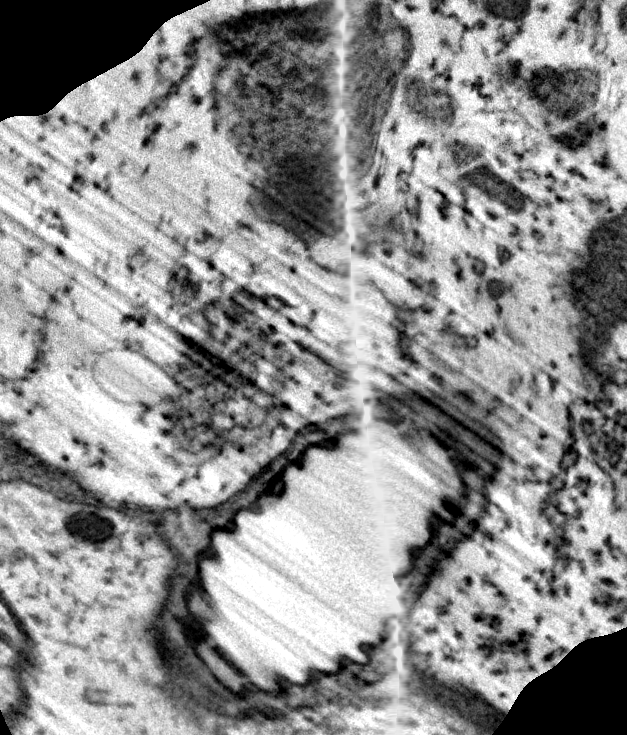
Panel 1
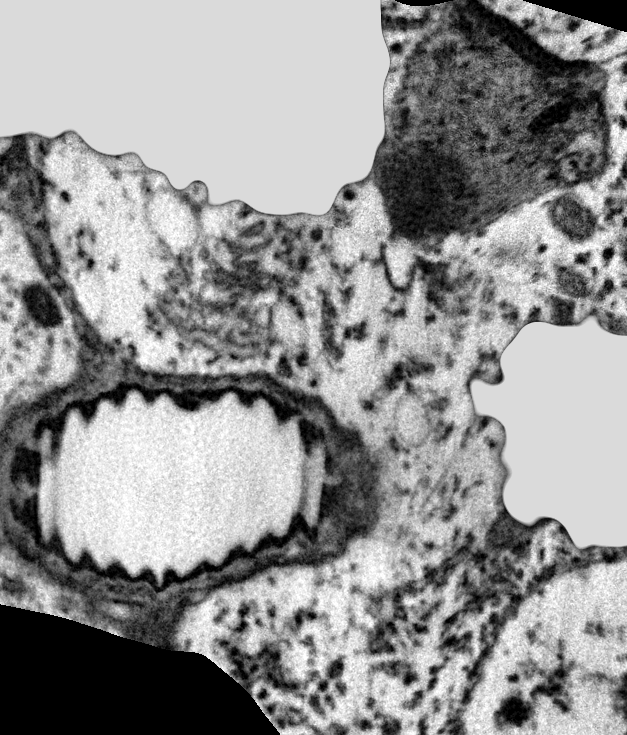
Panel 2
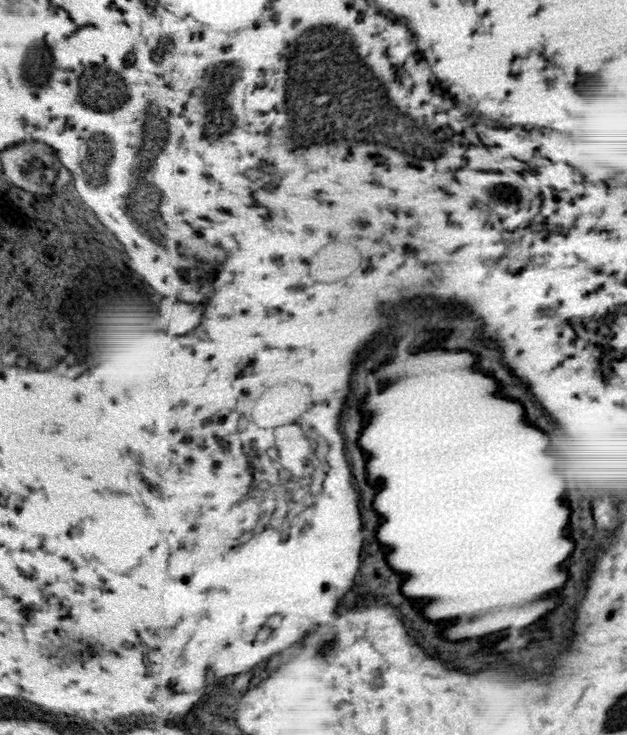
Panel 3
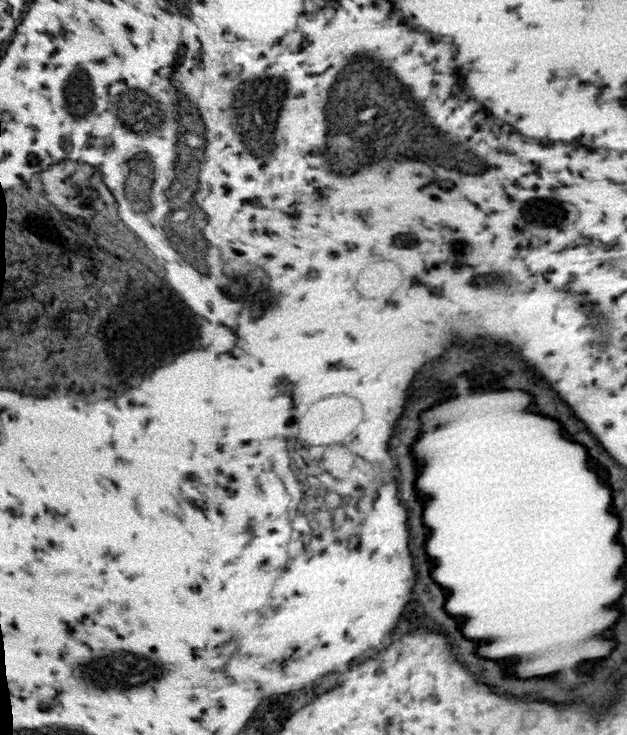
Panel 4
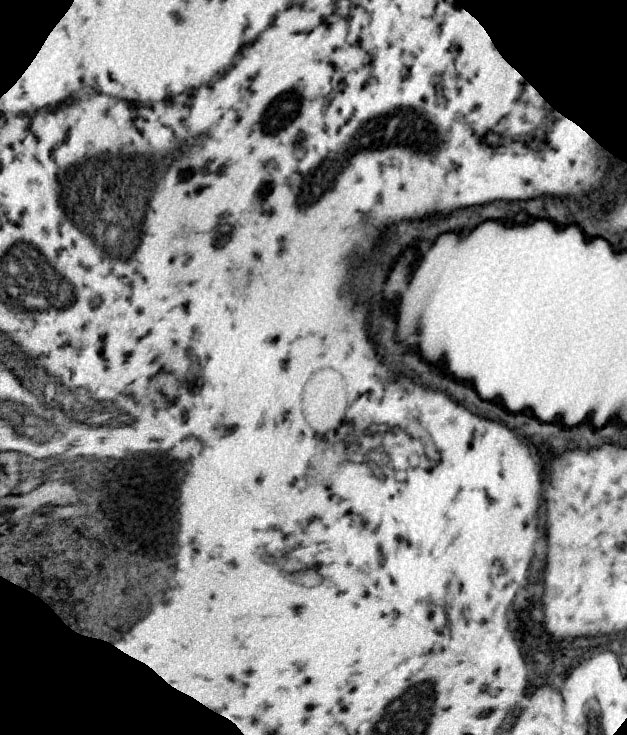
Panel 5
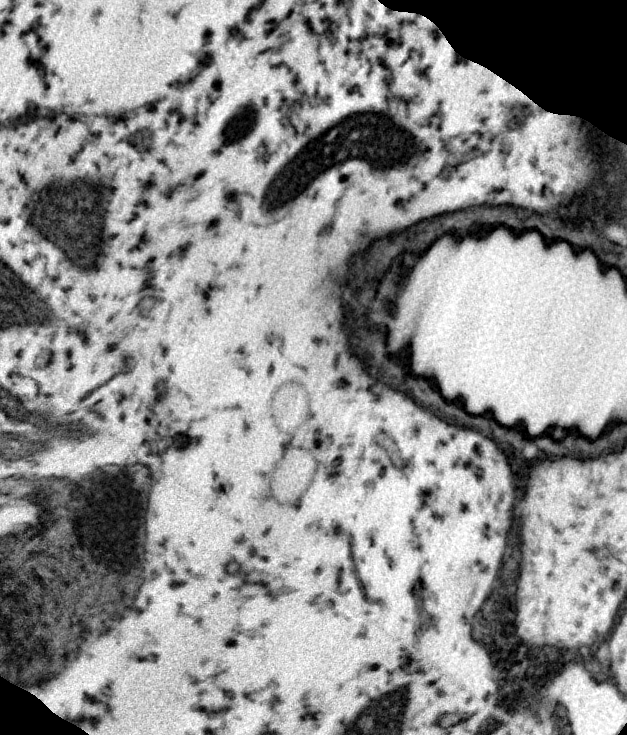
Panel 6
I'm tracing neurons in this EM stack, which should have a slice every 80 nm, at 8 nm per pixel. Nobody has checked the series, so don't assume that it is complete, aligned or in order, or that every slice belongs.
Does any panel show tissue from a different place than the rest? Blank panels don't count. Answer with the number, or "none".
none

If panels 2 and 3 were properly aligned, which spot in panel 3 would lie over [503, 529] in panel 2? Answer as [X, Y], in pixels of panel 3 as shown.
[414, 145]

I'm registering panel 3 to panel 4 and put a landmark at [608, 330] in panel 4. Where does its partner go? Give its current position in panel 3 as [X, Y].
[565, 314]

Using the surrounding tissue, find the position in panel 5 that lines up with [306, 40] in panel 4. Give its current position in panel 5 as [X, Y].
[3, 200]

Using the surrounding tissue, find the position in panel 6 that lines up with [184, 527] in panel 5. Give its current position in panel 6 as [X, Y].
[152, 541]

